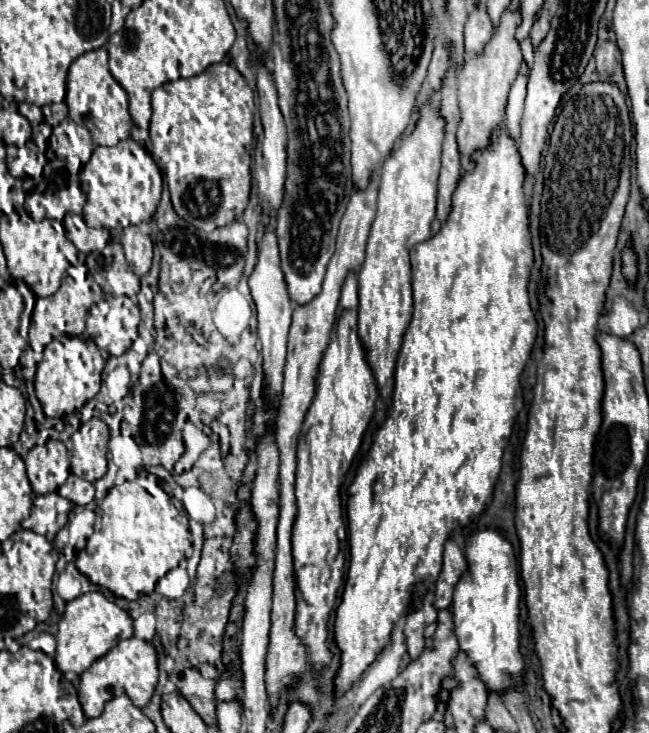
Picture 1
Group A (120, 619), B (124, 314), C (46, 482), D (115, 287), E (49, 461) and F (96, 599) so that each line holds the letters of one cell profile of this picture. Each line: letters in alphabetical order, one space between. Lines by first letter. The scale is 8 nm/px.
A F
B
C E
D

